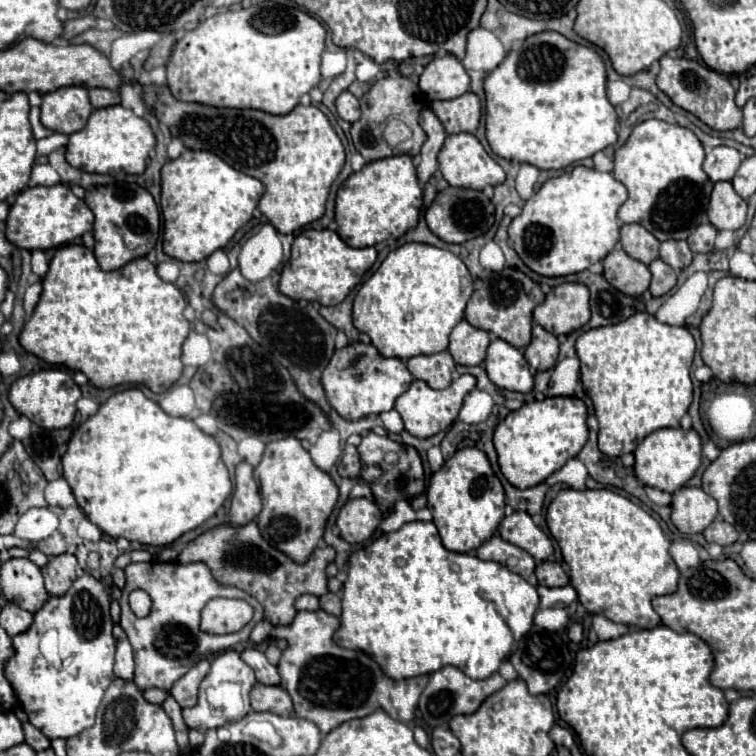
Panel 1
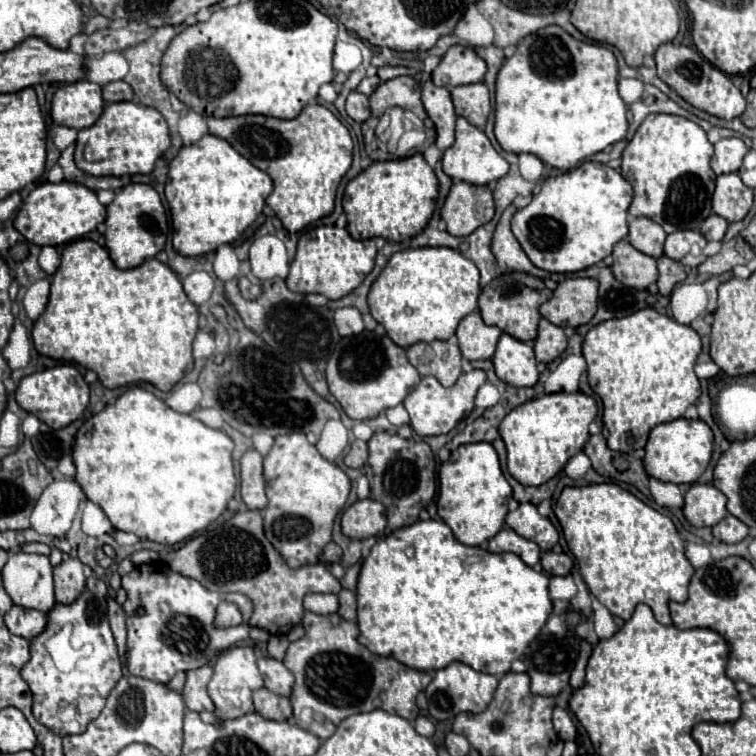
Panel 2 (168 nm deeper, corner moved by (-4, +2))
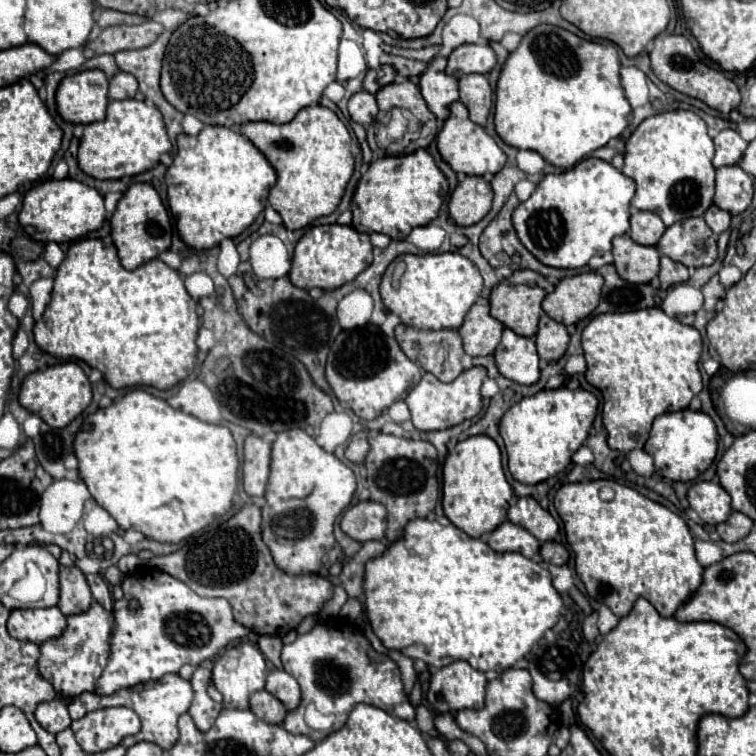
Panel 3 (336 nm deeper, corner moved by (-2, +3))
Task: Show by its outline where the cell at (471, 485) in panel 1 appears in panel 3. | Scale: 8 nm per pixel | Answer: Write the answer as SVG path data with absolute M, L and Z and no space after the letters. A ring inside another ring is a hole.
M487 435L459 441L443 463L443 511L447 519L469 537L483 537L507 519L511 499L513 487L505 479L497 443Z

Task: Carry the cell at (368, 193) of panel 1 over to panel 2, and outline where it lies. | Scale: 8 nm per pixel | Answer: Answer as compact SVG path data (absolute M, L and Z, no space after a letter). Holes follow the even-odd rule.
M423 154L373 162L345 188L343 208L347 214L347 230L355 240L383 236L385 240L401 242L405 236L415 236L427 226L435 210L437 192L439 180Z

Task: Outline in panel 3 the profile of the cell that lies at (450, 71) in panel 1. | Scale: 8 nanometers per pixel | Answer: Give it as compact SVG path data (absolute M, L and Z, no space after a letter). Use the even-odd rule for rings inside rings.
M487 43L481 45L459 45L449 57L447 57L447 69L445 73L459 79L469 73L481 73L487 75L493 65L497 63L497 57L493 49Z

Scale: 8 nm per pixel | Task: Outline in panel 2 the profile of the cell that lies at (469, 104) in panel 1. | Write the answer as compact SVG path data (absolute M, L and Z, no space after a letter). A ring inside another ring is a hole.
M485 82L455 86L455 88L451 88L451 96L453 96L457 116L467 118L477 128L485 126L487 116L491 112L489 90L487 90Z

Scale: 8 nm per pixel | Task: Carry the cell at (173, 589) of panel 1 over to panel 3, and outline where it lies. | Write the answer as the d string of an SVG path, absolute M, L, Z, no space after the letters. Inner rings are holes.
M145 567L141 571L129 573L121 587L125 597L115 601L111 655L109 665L95 689L99 695L111 695L123 687L153 681L167 673L177 673L187 663L197 667L215 657L223 647L227 647L227 643L249 635L247 627L235 623L233 609L227 599L199 597L183 581L159 569ZM131 599L141 603L139 611L129 611Z

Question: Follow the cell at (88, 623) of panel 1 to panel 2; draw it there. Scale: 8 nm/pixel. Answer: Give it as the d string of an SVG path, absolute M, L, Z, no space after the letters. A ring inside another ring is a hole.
M87 578L85 592L69 606L57 604L49 612L49 626L43 634L31 640L31 660L23 666L21 674L23 680L29 684L33 692L33 716L47 726L53 734L67 736L67 734L81 734L85 732L87 724L97 718L105 706L109 692L115 688L117 680L123 676L121 660L117 654L117 646L107 622L107 586L103 580ZM65 624L73 624L77 628L77 642L85 644L79 652L83 654L75 668L69 672L61 672L51 654L45 650L45 640L57 634Z

